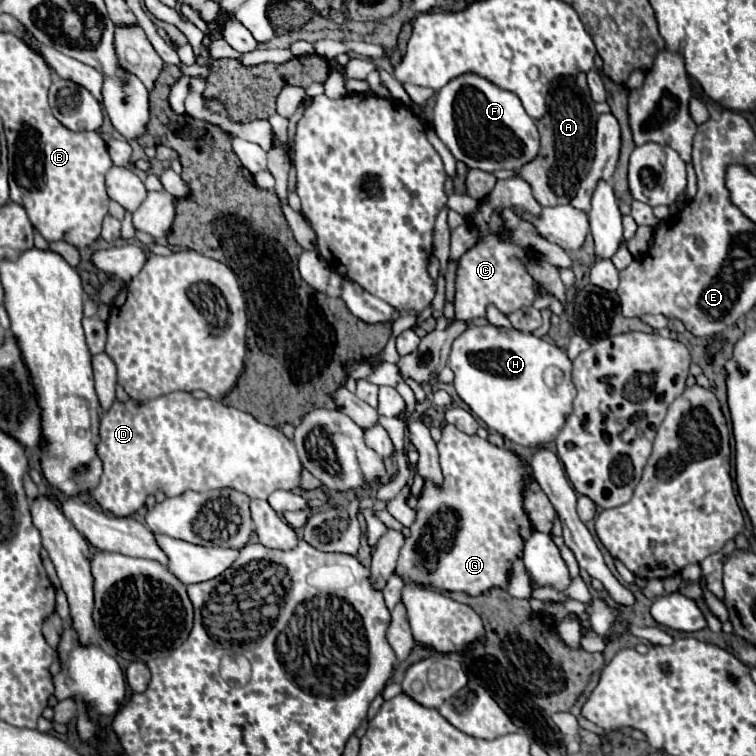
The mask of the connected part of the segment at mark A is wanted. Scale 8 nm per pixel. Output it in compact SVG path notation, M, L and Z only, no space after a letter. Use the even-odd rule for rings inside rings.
M560 77L556 85L552 85L552 93L548 99L548 113L538 121L540 131L540 153L538 157L524 165L518 175L532 185L534 197L542 207L568 205L580 187L582 177L592 167L594 159L594 137L596 137L596 119L594 101L588 93L584 93L574 81Z

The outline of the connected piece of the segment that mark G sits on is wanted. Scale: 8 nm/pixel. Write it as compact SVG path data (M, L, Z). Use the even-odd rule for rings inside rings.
M454 425L442 429L442 439L438 443L440 467L444 473L444 485L438 489L432 483L424 483L424 491L418 499L418 517L410 527L410 537L406 537L400 549L400 559L396 573L400 573L410 583L430 583L448 591L462 591L468 595L480 595L482 591L498 585L506 587L508 565L522 555L524 541L532 533L532 523L522 507L522 491L526 485L526 469L522 469L518 455L500 449L478 435L466 435Z

